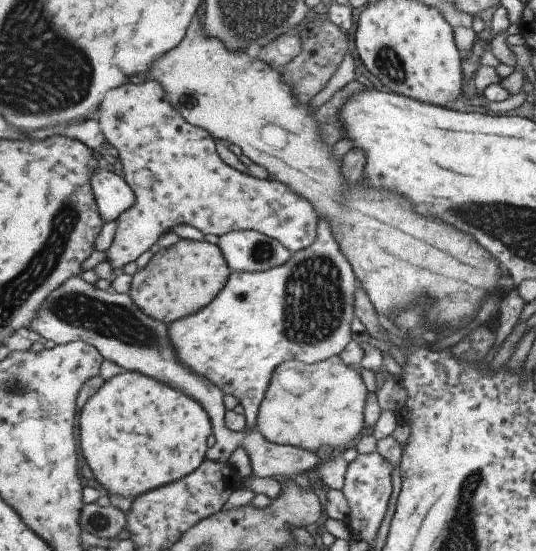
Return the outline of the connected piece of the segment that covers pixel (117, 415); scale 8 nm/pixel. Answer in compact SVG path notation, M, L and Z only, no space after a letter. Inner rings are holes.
M122 370L105 379L81 406L77 423L79 451L91 470L96 487L102 494L119 495L130 500L177 481L197 469L205 458L207 437L211 435L208 414L197 401L172 386L132 370Z

